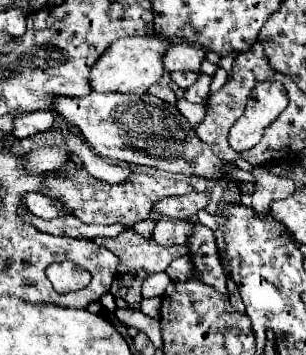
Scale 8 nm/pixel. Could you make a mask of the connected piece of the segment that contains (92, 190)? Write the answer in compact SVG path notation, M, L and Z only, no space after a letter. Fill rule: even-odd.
M74 169L64 177L54 177L48 175L48 185L44 185L46 195L62 199L64 207L72 211L82 223L98 223L98 225L112 225L112 223L122 223L132 227L134 223L146 219L152 211L152 205L160 197L170 197L170 195L184 195L192 193L194 187L188 181L176 181L176 179L166 179L166 177L152 177L152 175L136 175L132 181L126 181L124 185L108 185L104 181L96 181L94 177L88 177L84 169Z

